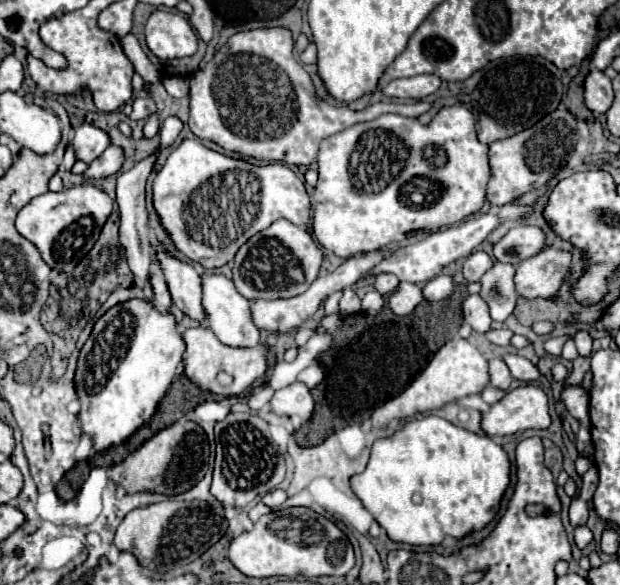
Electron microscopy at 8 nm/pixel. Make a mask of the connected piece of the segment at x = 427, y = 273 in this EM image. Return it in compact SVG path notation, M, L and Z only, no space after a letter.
M508 203L508 205L502 205L498 209L490 209L488 213L484 215L474 215L466 221L462 221L460 225L456 227L450 227L446 231L436 231L432 233L430 237L418 241L418 243L412 243L412 245L404 245L404 247L398 247L398 251L394 251L394 255L390 259L384 259L378 267L374 267L374 273L392 273L396 275L400 281L410 281L410 283L426 283L430 279L434 279L436 275L440 275L440 271L460 259L460 257L466 257L468 253L472 253L490 233L492 229L496 229L500 223L506 223L506 221L520 221L522 217L530 215L532 213L532 207L530 205L518 205L518 203Z

